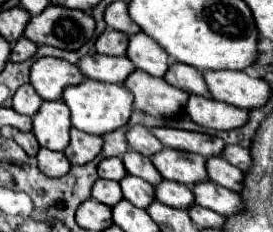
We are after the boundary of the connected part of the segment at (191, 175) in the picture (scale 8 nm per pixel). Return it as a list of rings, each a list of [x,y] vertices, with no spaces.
[[[162,149],[152,159],[152,163],[164,179],[178,181],[182,185],[198,185],[208,181],[206,159],[198,155],[190,155],[190,153],[174,151],[174,149]]]

